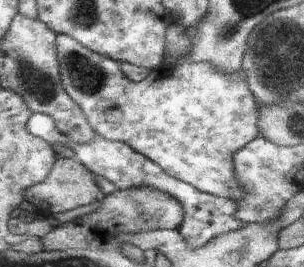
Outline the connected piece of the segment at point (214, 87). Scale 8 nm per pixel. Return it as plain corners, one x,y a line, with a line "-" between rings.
56,34
55,53
63,89
83,110
99,137
129,144
159,164
165,173
199,191
236,201
244,199
247,192
234,174
233,155
257,137
257,115
260,113
244,75
222,74
209,64
183,64
176,68
153,69
145,81
135,83
125,77
120,62
87,49
71,36

